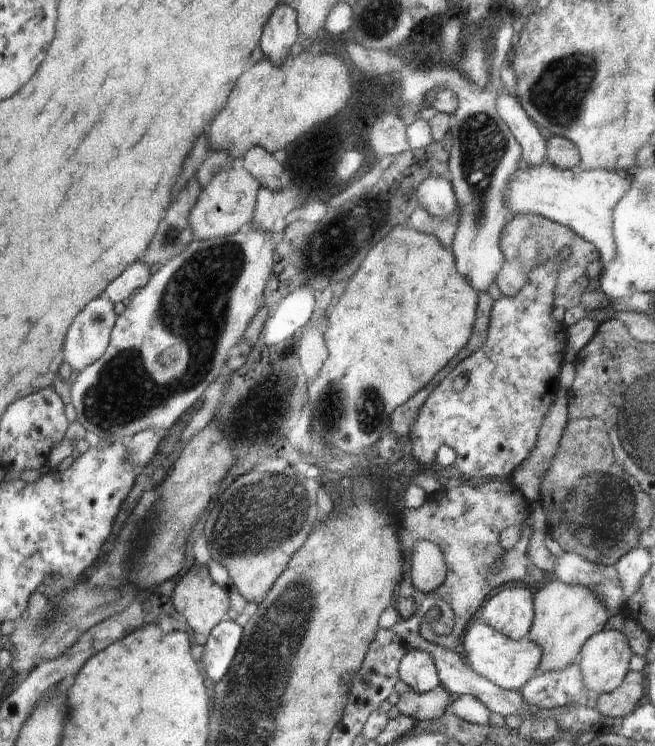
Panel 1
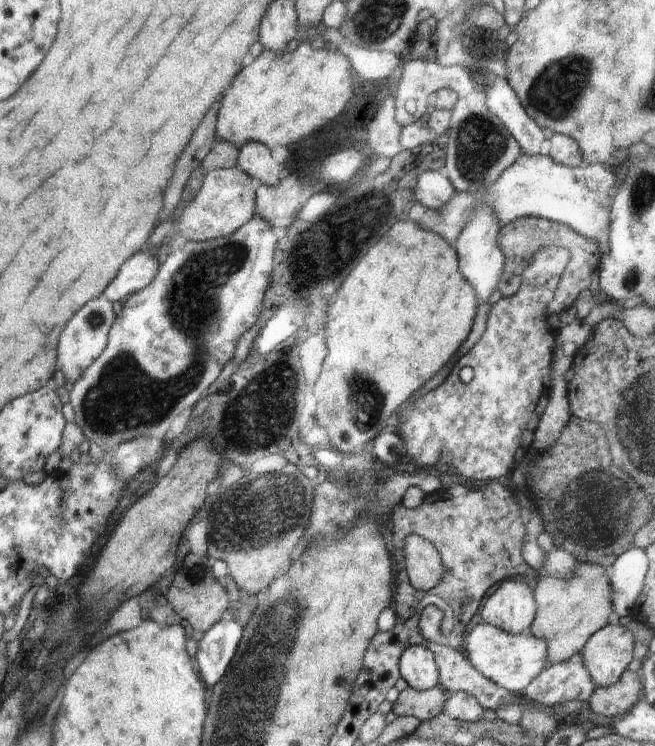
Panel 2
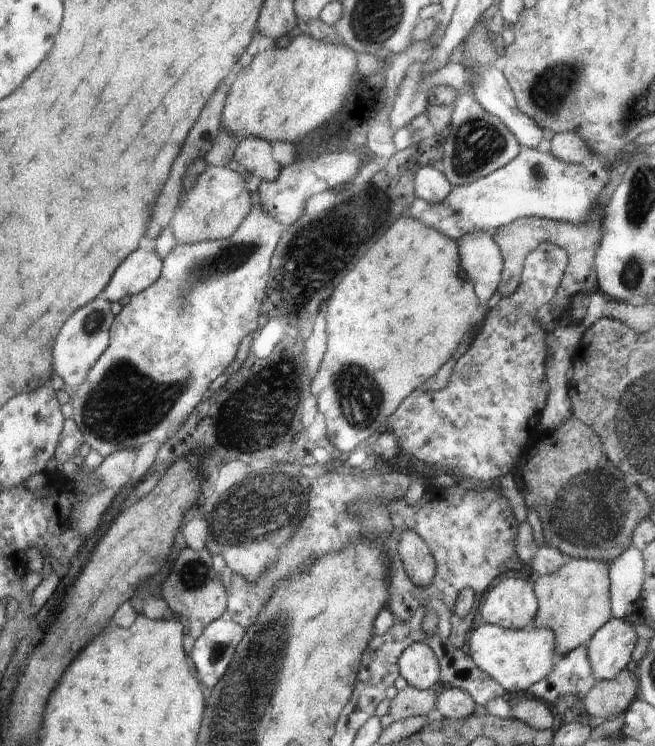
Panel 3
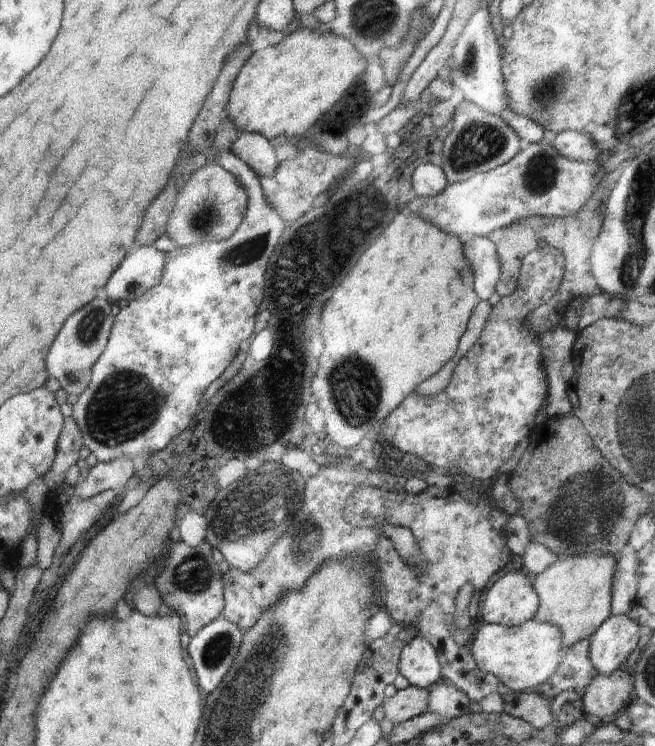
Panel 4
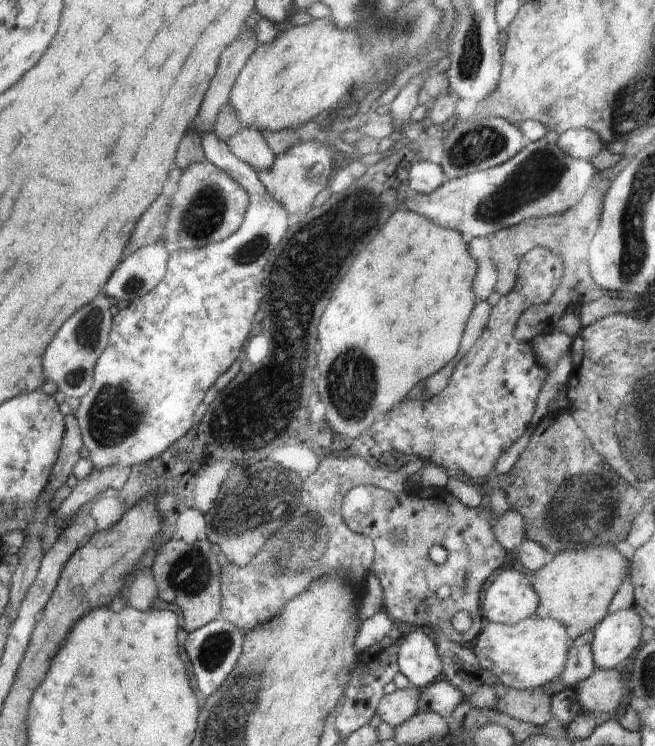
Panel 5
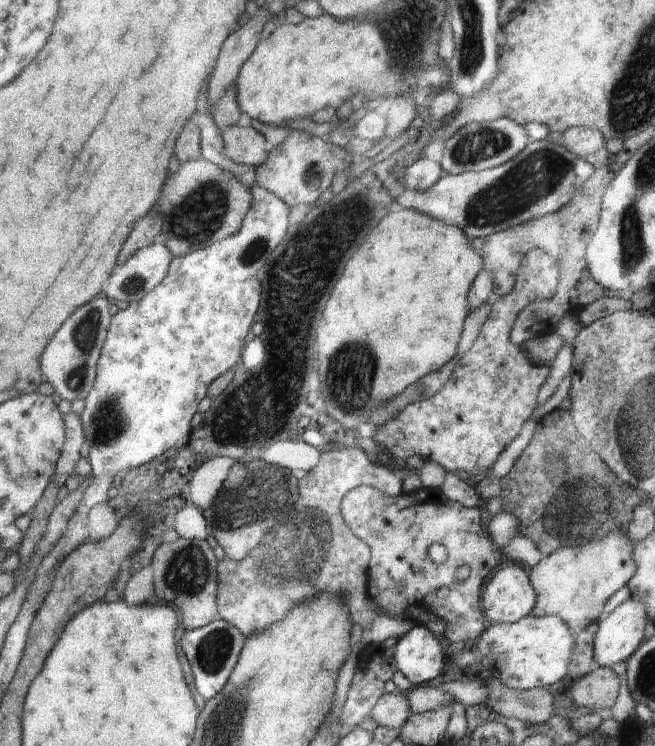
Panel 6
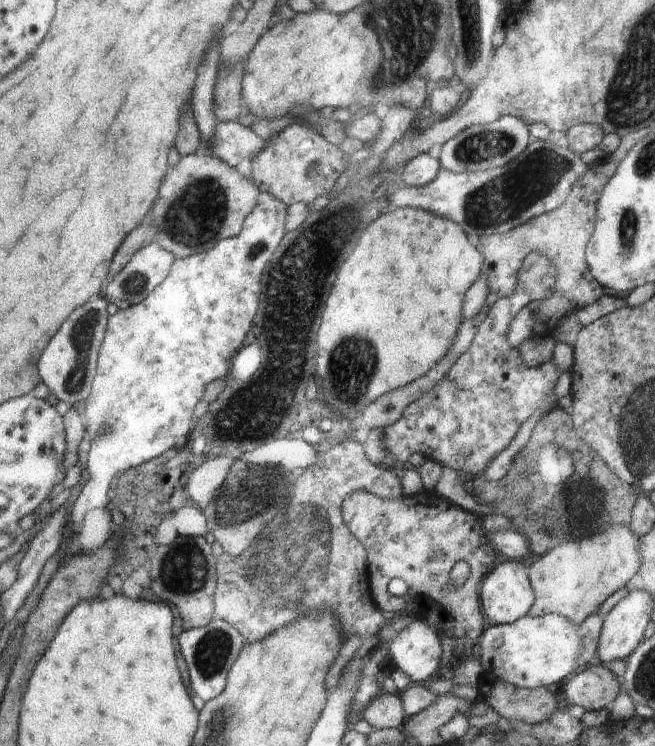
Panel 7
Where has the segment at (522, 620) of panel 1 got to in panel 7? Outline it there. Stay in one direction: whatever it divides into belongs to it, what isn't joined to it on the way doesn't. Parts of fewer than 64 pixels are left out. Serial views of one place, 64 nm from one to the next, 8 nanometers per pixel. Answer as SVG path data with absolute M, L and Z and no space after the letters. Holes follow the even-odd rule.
M502 559L488 573L482 583L482 611L486 616L487 624L501 625L518 621L520 617L530 614L535 604L535 592L530 588L526 568L518 564L518 560Z

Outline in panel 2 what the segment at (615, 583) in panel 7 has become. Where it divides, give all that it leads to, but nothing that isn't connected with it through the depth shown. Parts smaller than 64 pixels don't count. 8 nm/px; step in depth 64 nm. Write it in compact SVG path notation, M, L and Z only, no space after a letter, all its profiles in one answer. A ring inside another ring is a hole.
M580 561L572 578L553 578L542 574L535 591L538 612L535 614L535 625L531 626L531 634L546 640L548 666L566 662L576 654L583 653L595 633L609 624L613 610L608 575L608 569Z

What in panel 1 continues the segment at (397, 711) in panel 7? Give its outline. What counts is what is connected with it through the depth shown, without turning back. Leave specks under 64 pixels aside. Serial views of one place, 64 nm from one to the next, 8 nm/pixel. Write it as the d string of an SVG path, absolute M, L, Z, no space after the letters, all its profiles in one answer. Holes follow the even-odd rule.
M442 686L424 693L409 689L400 695L396 708L400 715L416 718L417 721L433 721L447 712L452 700L453 695Z

